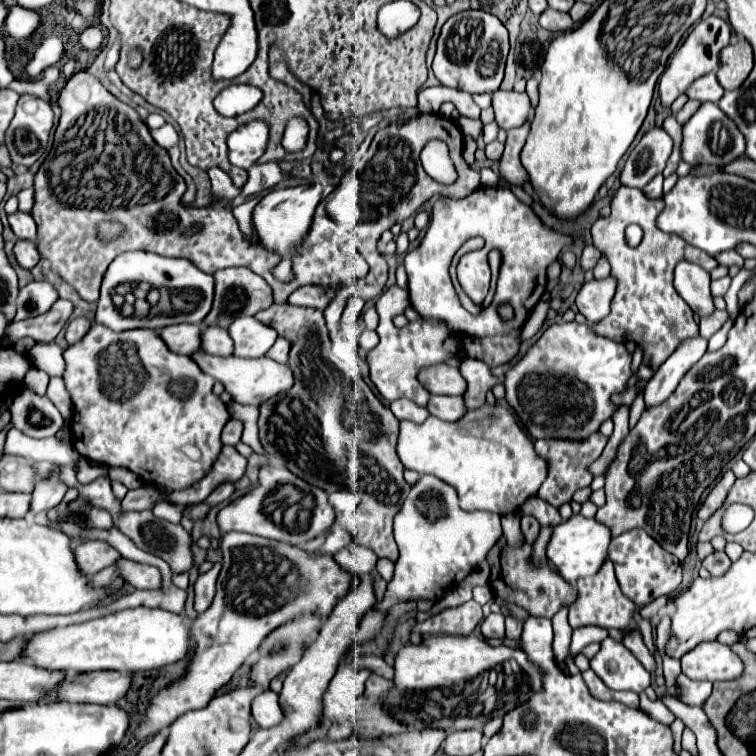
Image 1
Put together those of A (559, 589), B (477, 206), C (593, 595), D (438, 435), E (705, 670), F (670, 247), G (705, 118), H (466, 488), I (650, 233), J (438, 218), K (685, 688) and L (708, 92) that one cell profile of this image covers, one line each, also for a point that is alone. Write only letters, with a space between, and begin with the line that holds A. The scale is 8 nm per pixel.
A
B J
C
D H
E
F I
G
K
L

